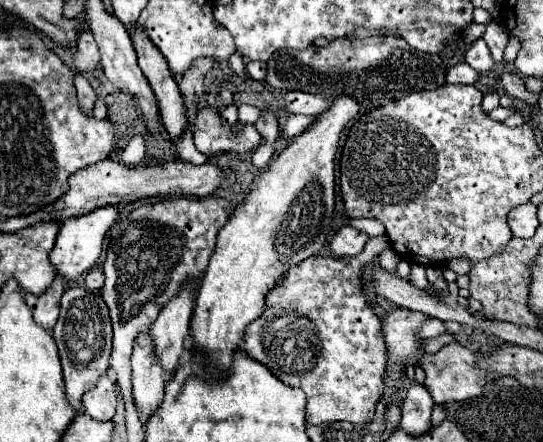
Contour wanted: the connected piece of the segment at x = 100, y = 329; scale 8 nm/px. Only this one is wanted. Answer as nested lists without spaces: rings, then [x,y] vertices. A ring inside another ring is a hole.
[[[68,287],[60,299],[60,317],[52,337],[60,351],[60,361],[66,381],[66,397],[72,403],[72,407],[80,413],[80,405],[82,405],[80,397],[92,385],[96,385],[102,373],[106,373],[108,359],[112,353],[112,325],[110,325],[108,307],[100,291],[92,291],[86,287]]]

